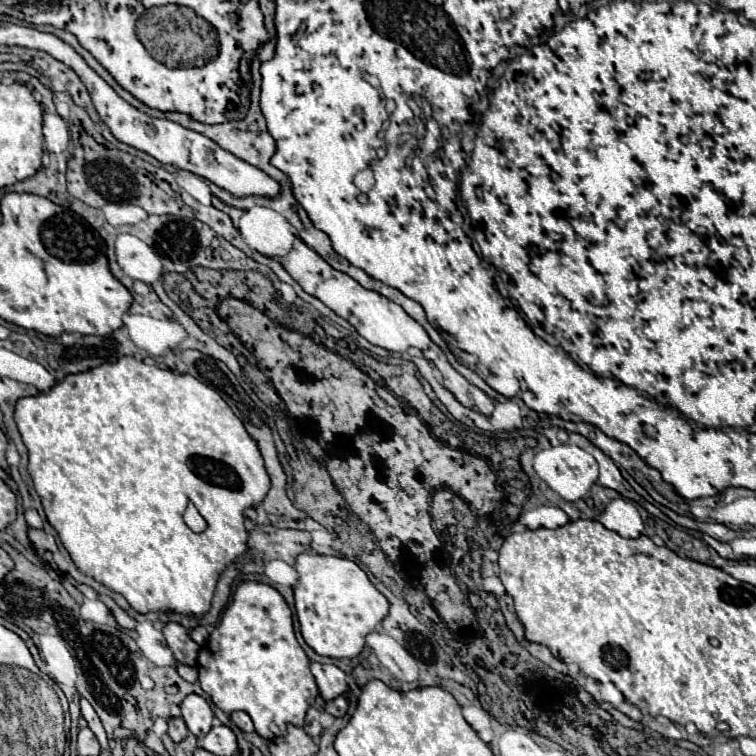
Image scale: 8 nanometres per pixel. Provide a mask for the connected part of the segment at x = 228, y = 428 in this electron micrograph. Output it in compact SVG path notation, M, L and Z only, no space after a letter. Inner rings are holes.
M122 356L116 364L102 364L88 372L82 372L82 374L68 374L62 382L58 382L48 392L18 400L16 424L22 434L24 444L28 448L28 456L30 456L28 472L34 480L36 492L42 498L46 518L48 518L50 526L58 532L62 546L68 550L72 562L76 564L76 568L82 574L94 578L96 582L104 584L106 588L110 588L118 594L122 594L128 600L128 604L140 614L176 612L182 616L202 616L210 610L210 602L212 602L212 596L216 590L218 576L224 572L224 568L228 564L232 564L238 556L242 556L248 550L248 532L244 528L244 520L246 520L244 512L246 512L246 508L260 504L270 490L270 476L264 468L264 460L262 460L256 440L246 432L240 418L232 412L232 408L224 402L224 398L216 390L212 390L210 386L206 386L204 382L196 380L190 374L178 374L168 368L160 368L156 364L146 364L134 356ZM214 462L222 462L226 466L224 476L214 474L216 472ZM234 470L242 478L240 490L214 486L214 484L238 484L238 476L234 476ZM188 504L194 504L198 508L198 512L206 518L208 530L204 534L194 534L184 524L182 514Z

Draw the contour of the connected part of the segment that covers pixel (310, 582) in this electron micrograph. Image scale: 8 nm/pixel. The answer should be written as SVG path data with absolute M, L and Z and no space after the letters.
M300 554L296 558L298 584L294 588L296 616L306 644L320 656L354 658L364 650L366 636L376 630L388 612L388 600L352 560L338 556Z

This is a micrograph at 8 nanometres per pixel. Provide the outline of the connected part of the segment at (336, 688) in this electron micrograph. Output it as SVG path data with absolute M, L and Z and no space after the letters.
M312 662L312 674L314 674L318 690L326 702L336 698L336 696L346 694L346 690L348 690L346 674L340 668L336 668L334 664Z

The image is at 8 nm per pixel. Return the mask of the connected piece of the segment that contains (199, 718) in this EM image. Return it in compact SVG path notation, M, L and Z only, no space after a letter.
M198 694L186 696L182 700L182 704L180 704L180 710L182 710L182 718L184 718L188 730L196 738L202 738L204 734L210 732L212 720L214 720L214 712L212 712L210 704L202 696L198 696Z

